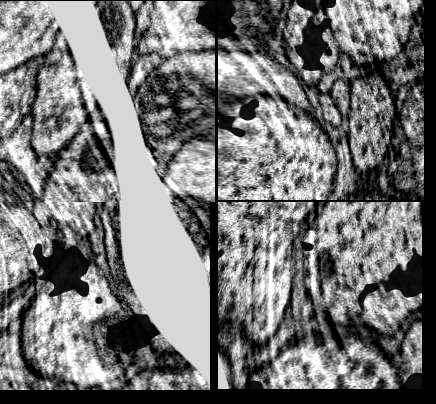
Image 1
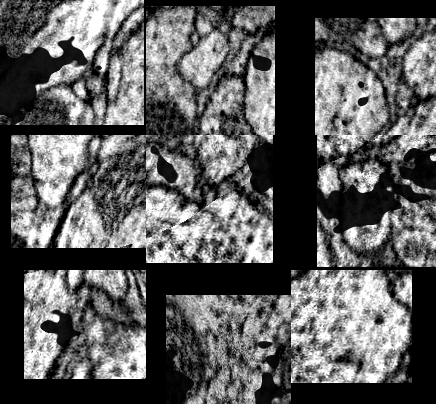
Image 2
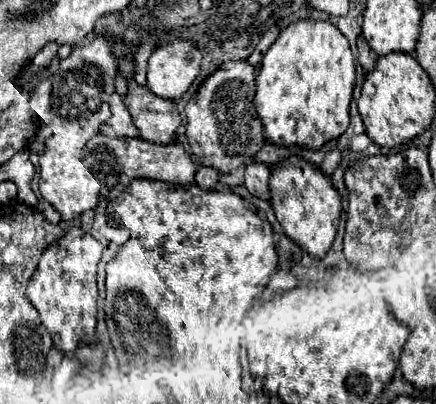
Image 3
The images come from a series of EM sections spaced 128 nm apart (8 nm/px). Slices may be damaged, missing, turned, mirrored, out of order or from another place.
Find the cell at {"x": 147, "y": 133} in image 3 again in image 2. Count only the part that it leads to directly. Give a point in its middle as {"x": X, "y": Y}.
{"x": 150, "y": 110}

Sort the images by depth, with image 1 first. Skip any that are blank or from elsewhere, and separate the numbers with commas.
1, 2, 3

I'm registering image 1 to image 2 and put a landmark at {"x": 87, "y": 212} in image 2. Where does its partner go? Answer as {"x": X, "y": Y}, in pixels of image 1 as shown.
{"x": 99, "y": 156}

